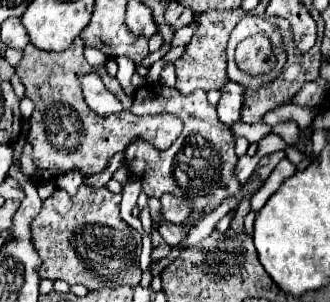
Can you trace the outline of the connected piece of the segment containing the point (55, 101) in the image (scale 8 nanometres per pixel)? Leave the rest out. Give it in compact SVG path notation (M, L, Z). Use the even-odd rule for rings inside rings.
M74 38L72 46L64 52L44 52L34 48L32 44L26 46L24 50L24 58L22 62L16 66L16 74L20 76L22 84L26 86L26 96L34 100L36 108L34 114L30 118L30 134L26 138L26 146L22 152L22 172L38 182L46 182L52 180L68 170L80 170L86 176L90 174L98 174L102 172L102 168L106 168L108 160L120 152L126 150L126 146L134 140L134 138L144 138L148 142L152 142L158 150L166 150L174 144L174 140L180 136L182 132L182 120L174 114L154 114L154 116L134 116L128 110L122 110L118 114L108 114L108 116L98 116L96 112L92 112L84 98L82 98L82 90L78 88L78 68L92 68L84 54L82 54L82 38Z

